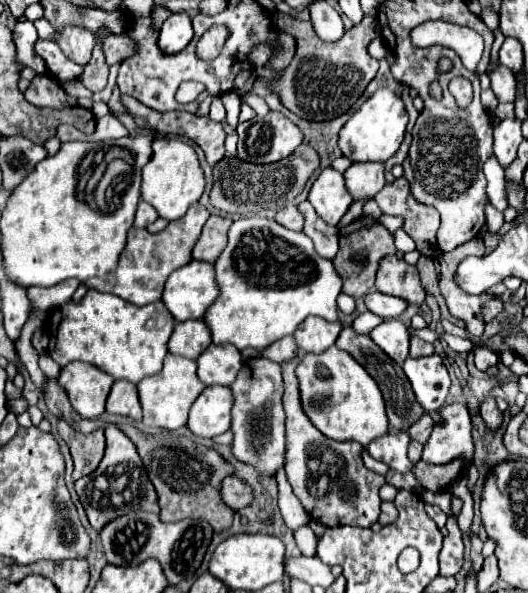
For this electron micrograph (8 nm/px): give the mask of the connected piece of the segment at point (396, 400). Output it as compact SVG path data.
M347 327L341 331L337 343L335 343L339 349L347 351L349 355L353 355L353 359L363 365L363 369L377 381L381 393L383 393L383 399L385 399L385 407L387 407L387 417L389 417L389 427L391 429L407 429L411 427L421 415L423 415L423 407L415 401L415 395L413 395L413 389L401 369L401 365L397 365L391 357L387 357L387 353L383 353L383 349L379 349L369 335L359 335L355 329Z

